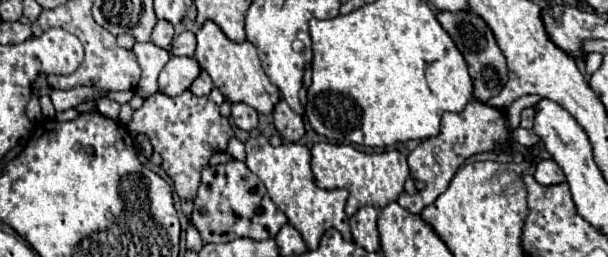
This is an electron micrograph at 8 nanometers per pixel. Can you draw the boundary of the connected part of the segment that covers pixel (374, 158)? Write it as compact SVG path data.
M315 143L311 147L311 169L315 175L315 183L321 189L343 187L349 191L345 213L351 217L361 207L371 205L383 209L385 205L397 201L403 191L405 179L409 177L409 167L405 155L399 151L383 151L383 153L365 153L355 149L353 145L333 145L333 143Z

